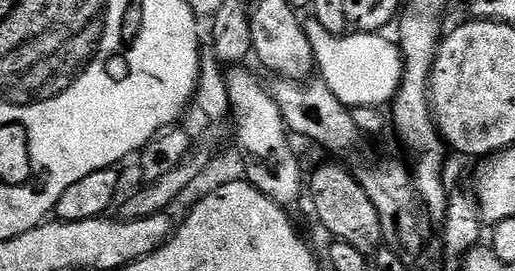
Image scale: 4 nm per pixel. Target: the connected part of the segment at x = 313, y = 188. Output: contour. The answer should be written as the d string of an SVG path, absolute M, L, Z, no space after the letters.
M323 165L315 174L309 177L309 197L311 205L315 208L315 217L323 224L323 229L337 241L350 243L357 247L357 251L368 255L375 252L384 244L383 225L385 219L373 207L373 199L365 195L354 176L351 177L339 165Z

